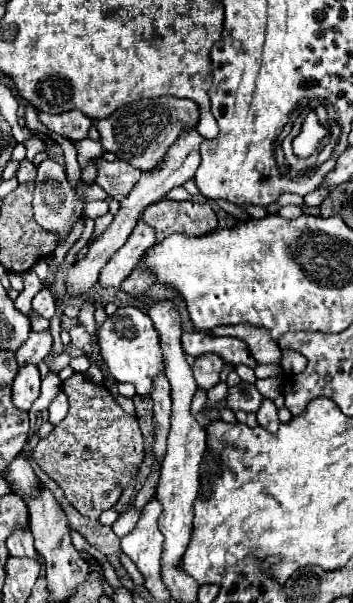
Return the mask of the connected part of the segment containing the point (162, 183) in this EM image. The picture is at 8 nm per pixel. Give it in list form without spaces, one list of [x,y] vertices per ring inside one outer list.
[[[190,126],[190,128],[186,128],[186,130],[180,134],[180,138],[170,146],[170,150],[168,150],[166,156],[162,158],[162,162],[158,162],[158,166],[154,166],[154,168],[148,170],[148,172],[142,172],[140,182],[138,182],[138,184],[132,188],[132,192],[120,202],[120,210],[114,214],[112,224],[106,228],[104,234],[100,234],[100,236],[90,244],[88,254],[86,254],[82,260],[78,260],[78,262],[72,266],[72,270],[68,272],[68,276],[66,276],[68,294],[78,294],[78,296],[80,296],[80,294],[84,294],[86,290],[90,290],[92,284],[98,280],[100,270],[102,270],[104,264],[110,260],[110,256],[128,240],[128,236],[130,236],[130,232],[134,230],[134,226],[138,224],[138,220],[140,220],[144,208],[146,208],[148,204],[154,204],[154,202],[162,200],[172,188],[182,186],[186,180],[190,180],[190,178],[194,176],[194,172],[196,172],[196,168],[198,168],[198,164],[200,164],[200,144],[202,144],[202,142],[204,142],[204,138],[198,134],[196,126]]]

